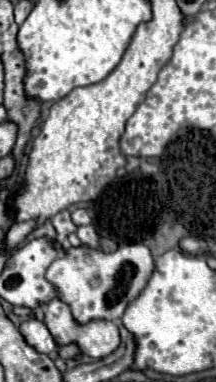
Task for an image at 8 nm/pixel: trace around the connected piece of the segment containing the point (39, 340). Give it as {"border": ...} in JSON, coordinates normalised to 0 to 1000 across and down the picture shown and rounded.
{"border":[[[171,835],[106,840],[88,866],[125,887],[125,898],[144,898],[144,908],[162,908],[181,924],[236,924],[264,914],[264,898],[255,898],[236,866],[218,861],[208,846],[190,846]]]}

